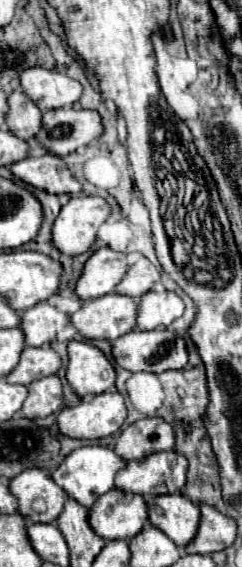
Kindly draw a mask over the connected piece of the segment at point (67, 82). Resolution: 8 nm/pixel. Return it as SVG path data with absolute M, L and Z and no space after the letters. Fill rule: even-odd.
M43 67L23 71L21 85L25 87L27 97L39 103L43 111L71 107L73 103L79 101L83 93L83 85L77 79L57 73L55 69L43 69Z

